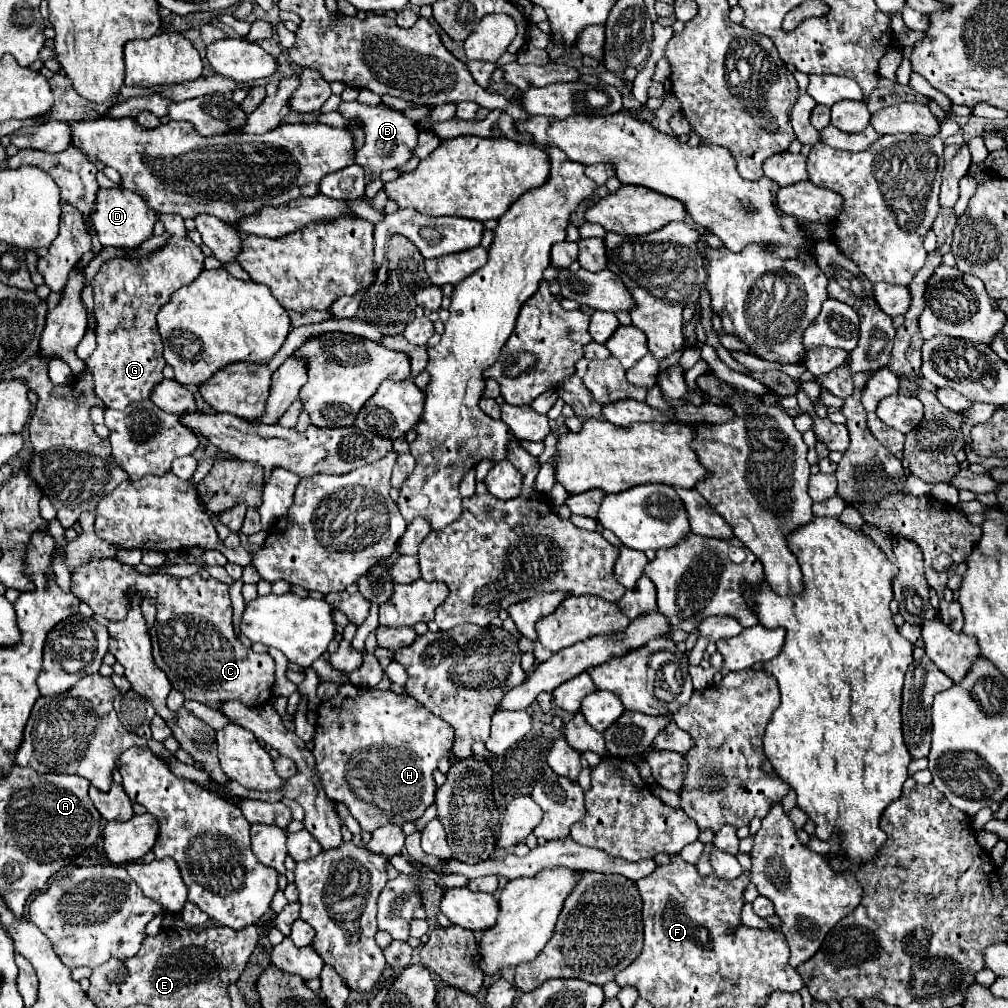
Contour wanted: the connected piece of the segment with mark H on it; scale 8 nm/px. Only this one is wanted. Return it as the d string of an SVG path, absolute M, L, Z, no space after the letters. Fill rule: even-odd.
M344 684L340 686L338 696L318 706L316 738L312 752L316 758L318 774L322 776L326 796L334 802L346 804L362 830L374 832L384 824L402 826L404 822L418 820L424 814L424 810L434 802L438 790L432 774L442 758L450 758L454 754L450 750L452 744L454 732L450 730L450 726L446 726L442 718L430 714L430 710L426 710L420 702L414 702L414 698L406 694L394 694L392 690Z

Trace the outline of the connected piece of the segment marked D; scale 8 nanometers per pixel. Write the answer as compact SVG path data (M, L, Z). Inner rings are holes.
M100 188L96 192L96 212L92 214L92 224L102 246L134 248L152 236L152 228L156 220L158 220L156 212L150 210L136 192L124 188Z

